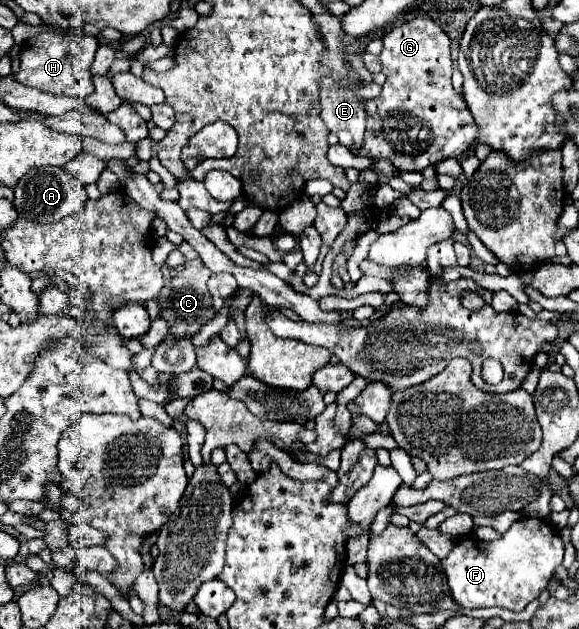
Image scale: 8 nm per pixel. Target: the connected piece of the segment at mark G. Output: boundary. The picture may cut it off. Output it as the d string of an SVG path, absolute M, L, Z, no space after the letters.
M412 19L404 25L394 27L390 33L382 37L384 49L380 53L382 73L386 75L386 83L382 85L382 93L368 101L368 125L364 133L364 141L354 155L362 157L384 157L390 159L400 171L422 171L428 165L438 165L448 157L462 155L478 137L478 125L470 115L466 101L452 87L452 59L450 59L450 37L444 33L440 25L432 19Z

